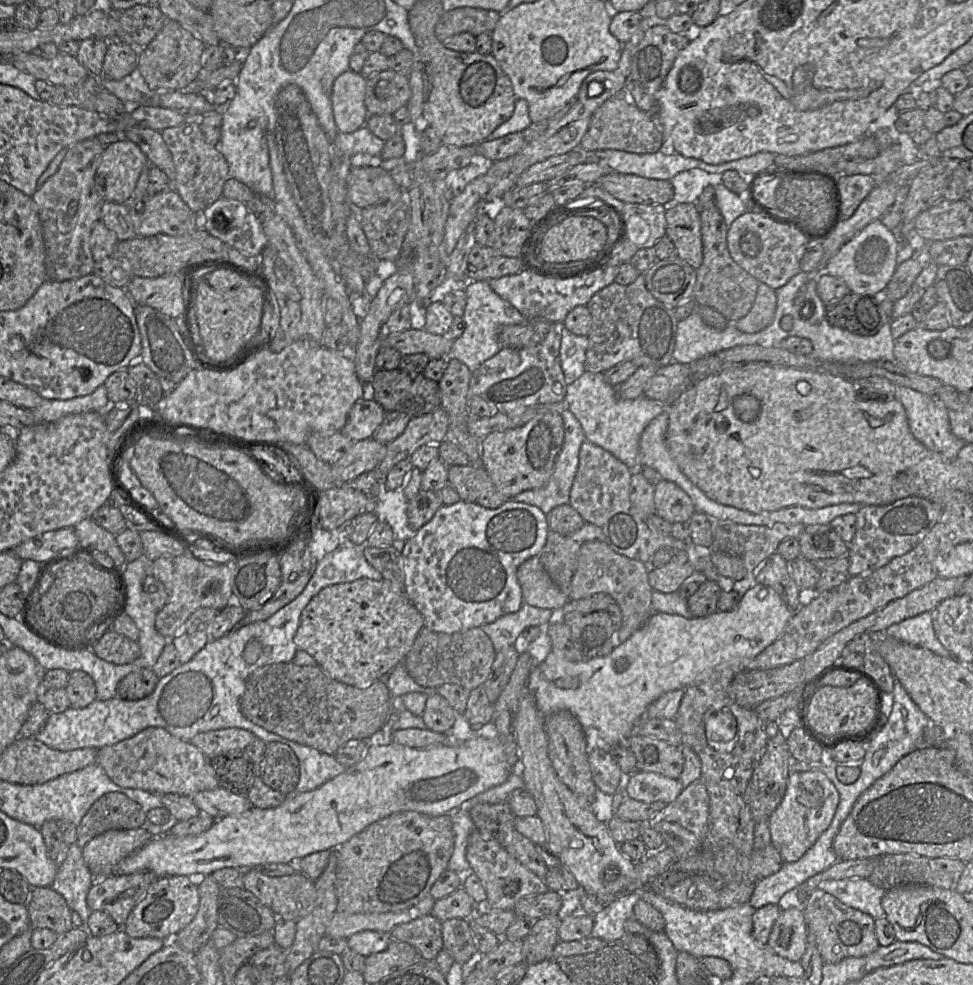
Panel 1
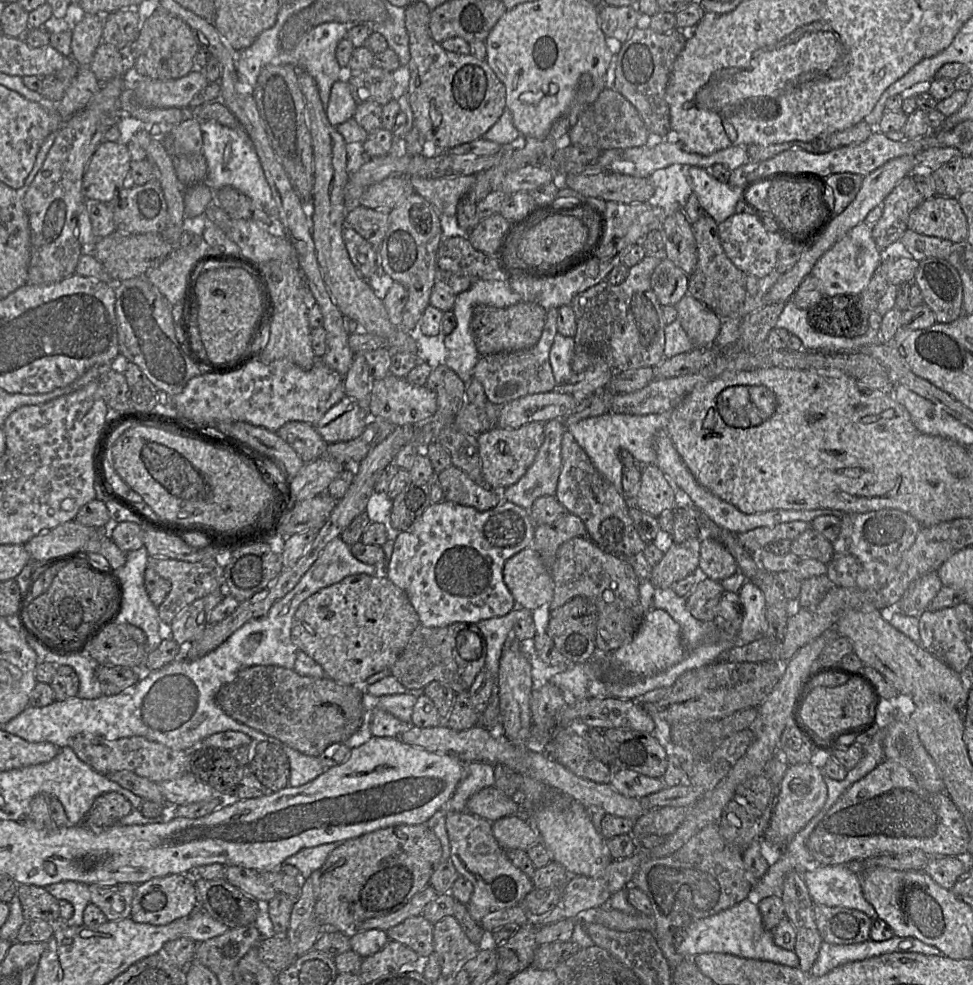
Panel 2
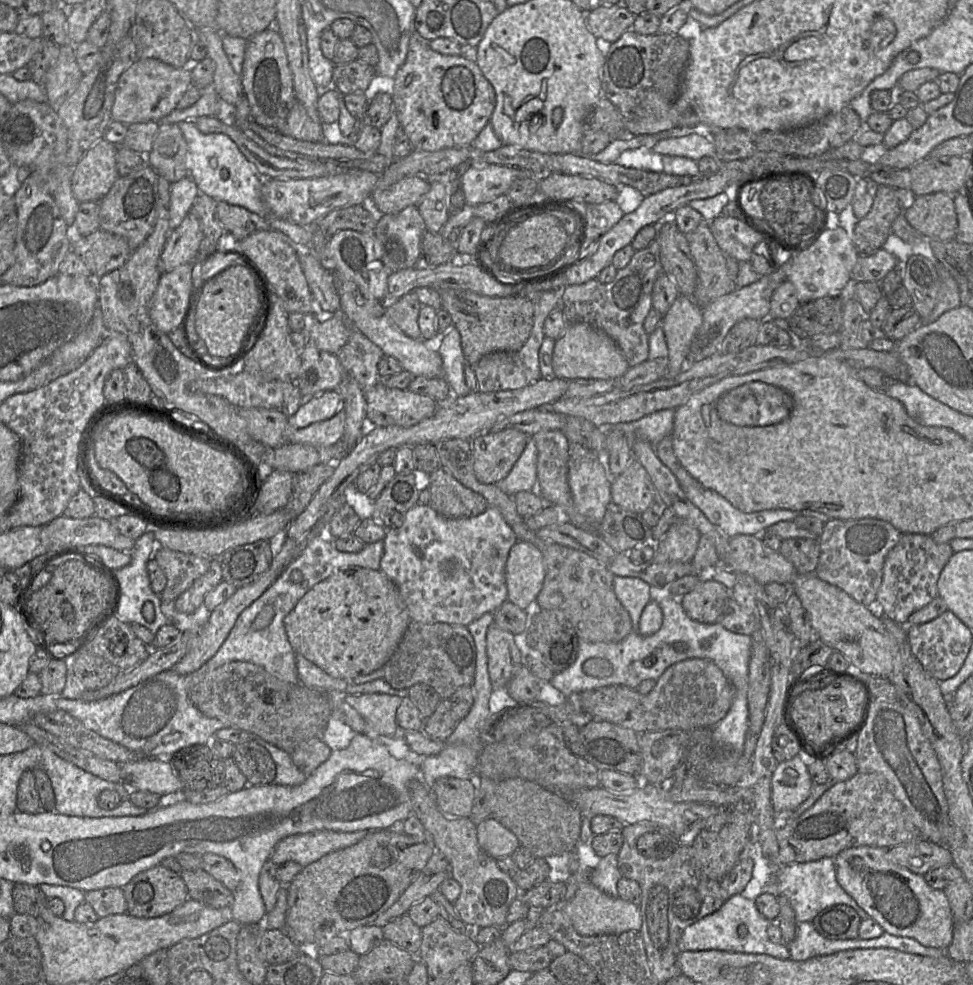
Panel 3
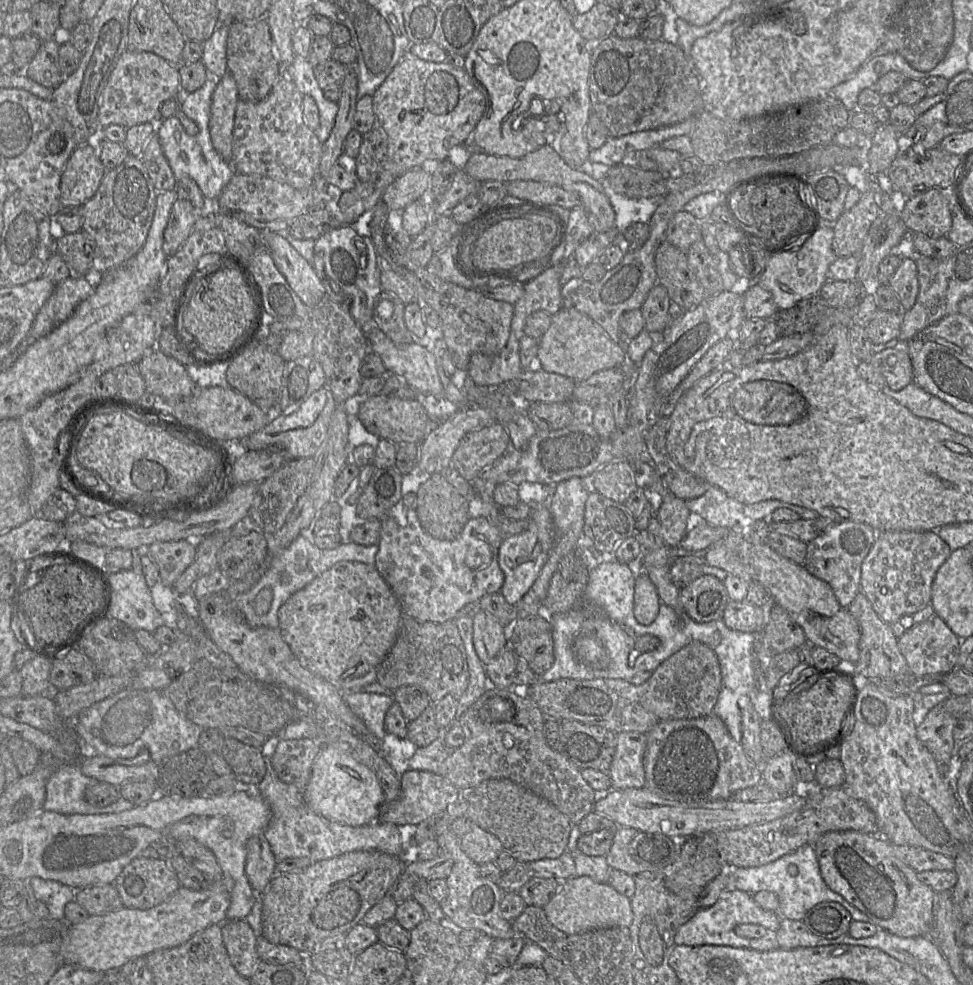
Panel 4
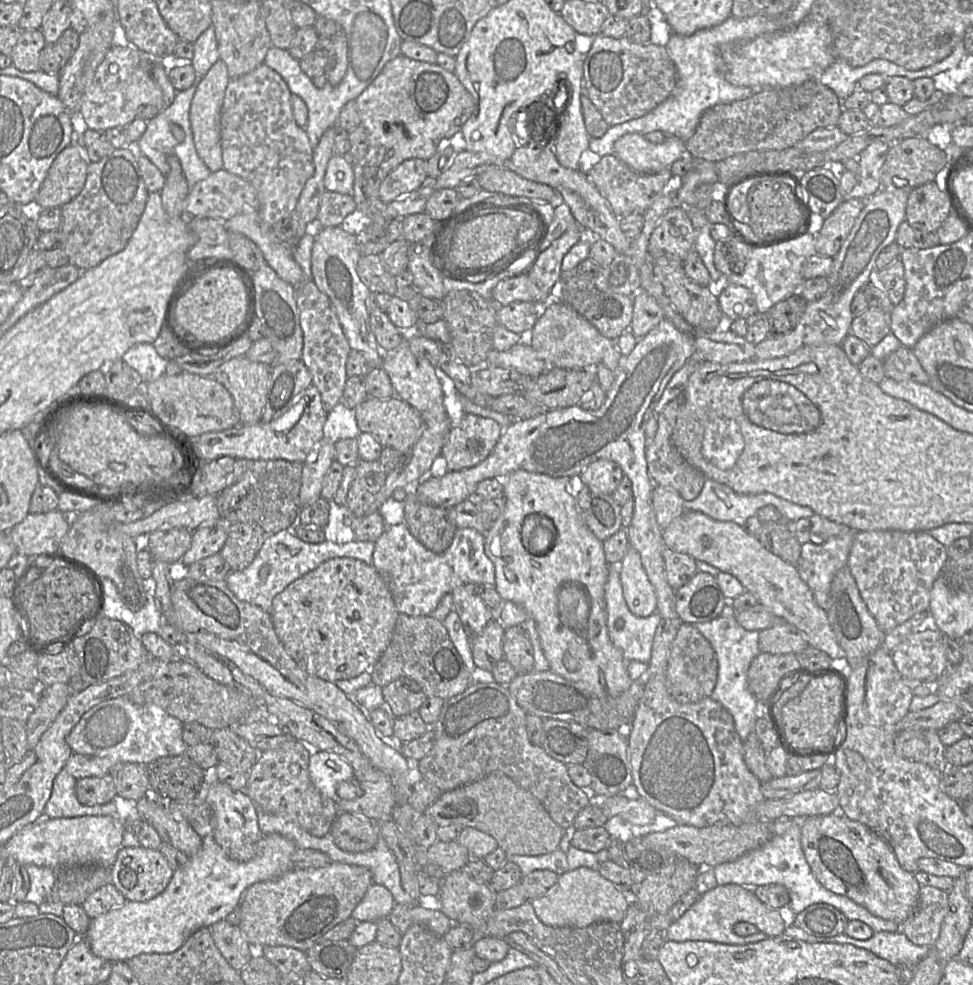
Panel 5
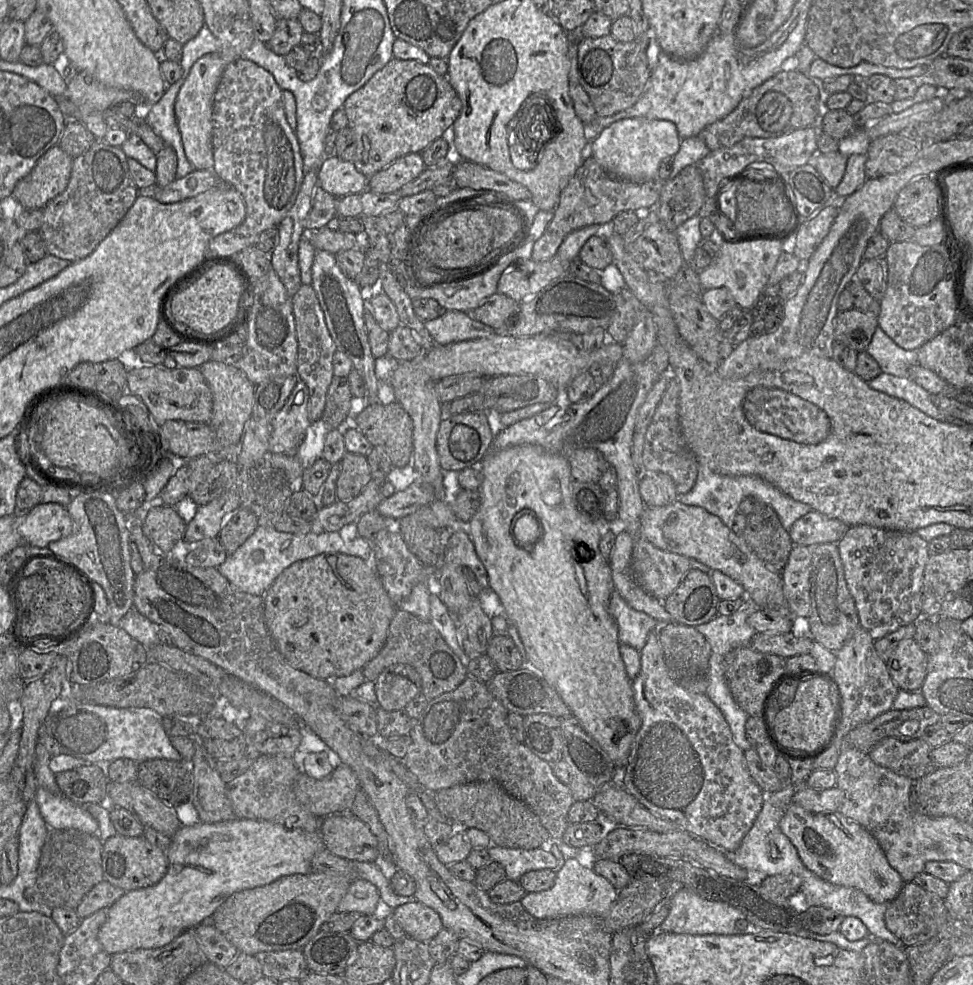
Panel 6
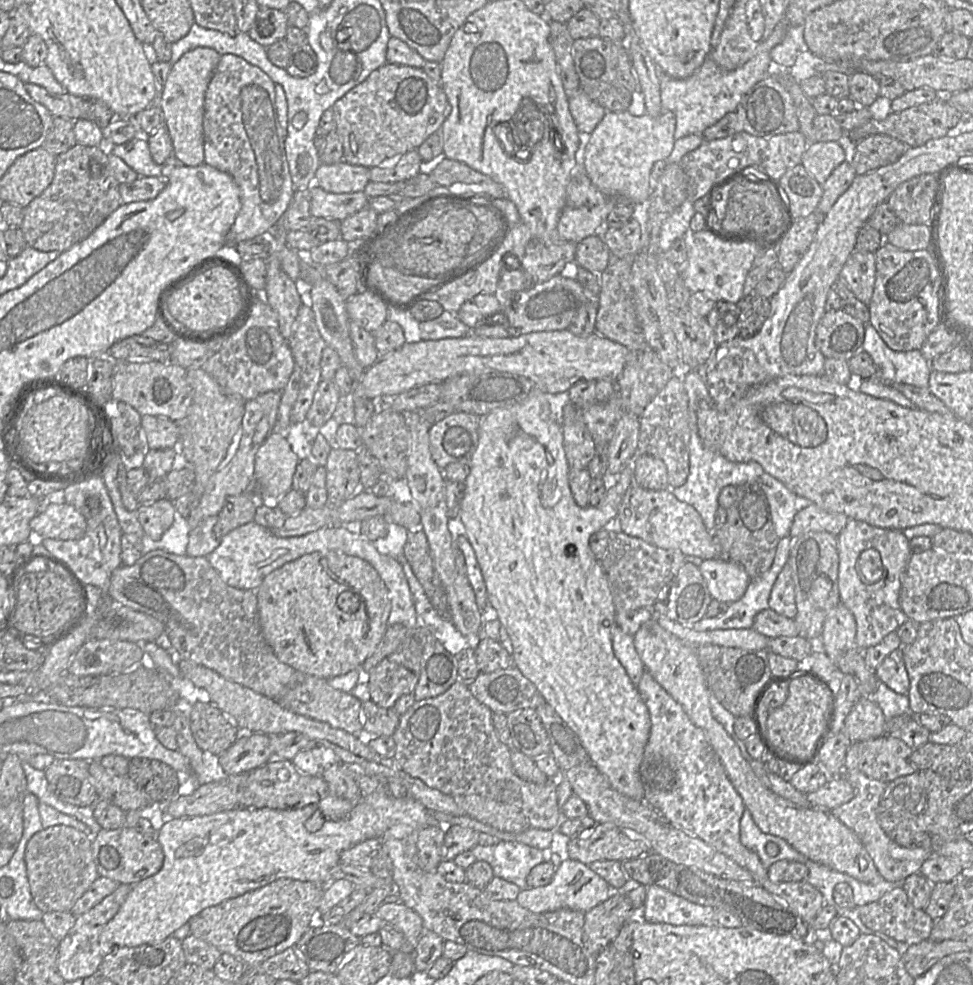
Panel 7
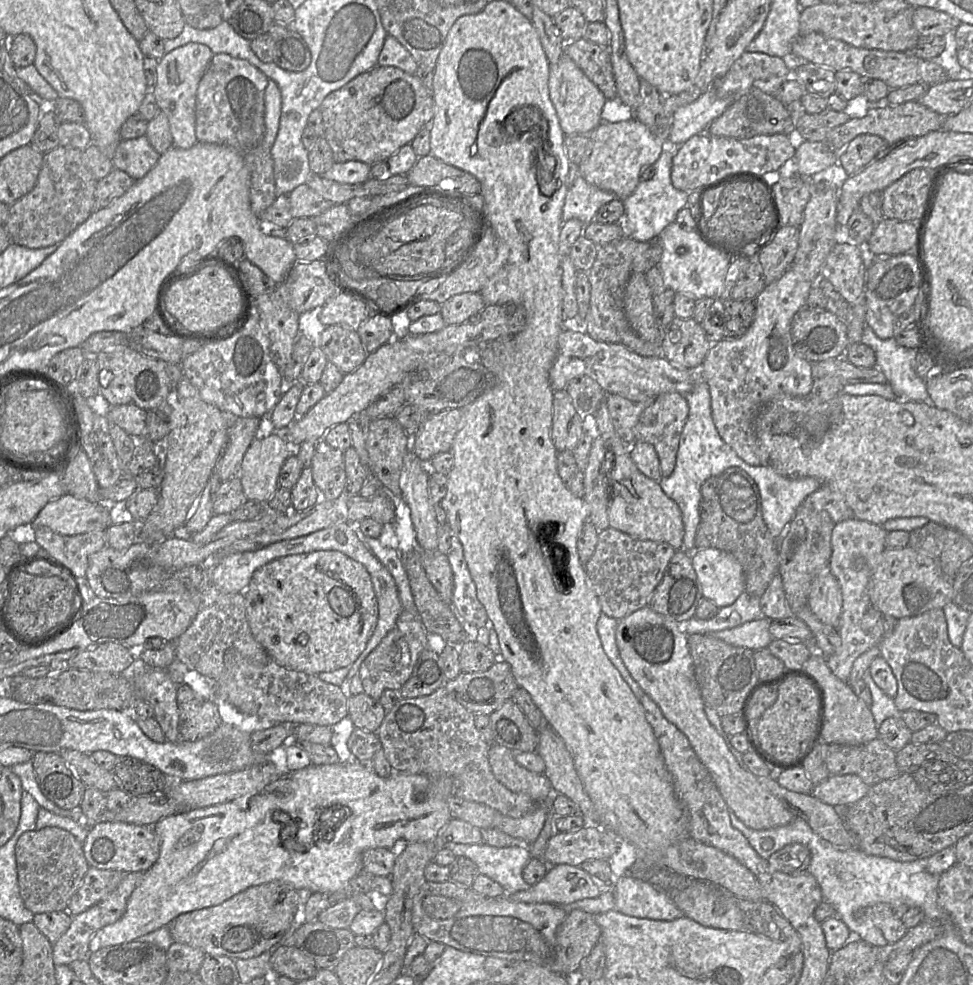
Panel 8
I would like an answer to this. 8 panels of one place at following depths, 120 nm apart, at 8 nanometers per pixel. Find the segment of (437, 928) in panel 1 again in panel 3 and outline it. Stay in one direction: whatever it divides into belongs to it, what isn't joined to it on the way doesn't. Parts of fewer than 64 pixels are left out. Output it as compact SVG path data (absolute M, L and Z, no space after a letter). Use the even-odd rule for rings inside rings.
M407 914L391 920L382 930L385 940L417 956L421 946L421 928Z

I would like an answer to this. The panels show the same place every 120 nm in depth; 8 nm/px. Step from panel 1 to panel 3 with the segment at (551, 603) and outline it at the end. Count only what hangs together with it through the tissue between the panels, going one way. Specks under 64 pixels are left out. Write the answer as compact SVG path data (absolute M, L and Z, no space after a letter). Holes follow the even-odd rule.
M518 540L510 549L505 566L508 600L531 611L535 608L545 574L541 552L533 544Z

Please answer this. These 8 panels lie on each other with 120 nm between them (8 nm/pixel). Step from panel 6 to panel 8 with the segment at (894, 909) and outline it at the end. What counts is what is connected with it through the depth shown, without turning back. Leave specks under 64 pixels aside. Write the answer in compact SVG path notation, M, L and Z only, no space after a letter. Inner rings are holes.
M887 903L860 908L854 913L854 919L857 922L872 922L889 943L899 941L908 930L894 915L893 906Z

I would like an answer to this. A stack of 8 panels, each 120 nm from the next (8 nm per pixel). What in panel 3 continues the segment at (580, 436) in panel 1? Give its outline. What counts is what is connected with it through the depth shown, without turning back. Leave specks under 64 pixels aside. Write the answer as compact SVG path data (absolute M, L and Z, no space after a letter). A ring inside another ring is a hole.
M529 438L527 444L509 474L497 484L505 493L513 497L520 491L531 491L537 488L536 444Z

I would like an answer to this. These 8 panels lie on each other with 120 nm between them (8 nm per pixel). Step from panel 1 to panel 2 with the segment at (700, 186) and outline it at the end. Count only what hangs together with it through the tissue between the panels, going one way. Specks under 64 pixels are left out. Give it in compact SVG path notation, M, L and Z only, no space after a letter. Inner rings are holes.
M672 164L653 172L649 179L654 187L654 194L647 202L662 209L667 216L683 210L693 193L688 182L689 168L690 165Z

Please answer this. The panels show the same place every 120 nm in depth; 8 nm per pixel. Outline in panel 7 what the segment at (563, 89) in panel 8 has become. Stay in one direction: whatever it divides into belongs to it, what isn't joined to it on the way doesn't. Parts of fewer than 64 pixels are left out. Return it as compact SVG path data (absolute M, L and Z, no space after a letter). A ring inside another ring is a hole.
M579 90L568 97L569 110L579 133L591 134L605 115L606 110L591 100L583 91Z

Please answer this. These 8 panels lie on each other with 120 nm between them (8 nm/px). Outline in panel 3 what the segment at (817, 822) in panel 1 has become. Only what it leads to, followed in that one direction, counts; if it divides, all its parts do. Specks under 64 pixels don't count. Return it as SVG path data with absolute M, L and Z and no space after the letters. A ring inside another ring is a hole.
M799 755L779 762L771 782L771 799L775 813L797 808L809 796L812 784L807 764Z

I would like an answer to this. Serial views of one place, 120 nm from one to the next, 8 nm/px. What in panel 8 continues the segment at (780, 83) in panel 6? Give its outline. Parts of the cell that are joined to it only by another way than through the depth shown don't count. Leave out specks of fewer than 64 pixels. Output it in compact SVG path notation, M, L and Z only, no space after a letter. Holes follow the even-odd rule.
M752 89L737 98L732 105L707 127L707 134L715 137L747 139L758 135L785 134L795 131L787 105L772 94Z

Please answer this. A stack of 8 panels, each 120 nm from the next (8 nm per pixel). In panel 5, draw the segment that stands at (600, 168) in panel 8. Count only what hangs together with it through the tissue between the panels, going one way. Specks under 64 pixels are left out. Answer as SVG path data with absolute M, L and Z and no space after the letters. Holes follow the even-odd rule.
M629 133L614 143L614 155L628 167L640 174L658 173L683 156L689 155L685 142L668 135L664 142L651 143L643 135Z

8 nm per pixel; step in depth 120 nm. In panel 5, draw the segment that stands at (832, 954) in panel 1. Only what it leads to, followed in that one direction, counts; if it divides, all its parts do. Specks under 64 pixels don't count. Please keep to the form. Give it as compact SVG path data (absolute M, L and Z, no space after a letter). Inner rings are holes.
M818 903L793 917L793 924L805 932L821 937L833 937L845 932L847 918L831 905Z

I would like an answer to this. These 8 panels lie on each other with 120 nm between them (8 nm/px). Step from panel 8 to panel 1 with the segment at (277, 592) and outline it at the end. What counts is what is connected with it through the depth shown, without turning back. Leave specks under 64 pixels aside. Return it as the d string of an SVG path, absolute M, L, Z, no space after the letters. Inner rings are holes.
M360 578L327 586L314 596L302 611L293 640L298 649L310 654L334 680L365 688L403 662L424 627L424 617L409 600L403 588L384 578Z

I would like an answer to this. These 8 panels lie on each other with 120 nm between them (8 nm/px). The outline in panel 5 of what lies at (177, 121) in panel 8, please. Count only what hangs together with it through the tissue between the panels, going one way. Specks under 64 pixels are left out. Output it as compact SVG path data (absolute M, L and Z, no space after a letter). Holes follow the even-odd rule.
M219 59L198 84L190 105L189 117L194 145L197 154L211 172L223 169L220 119L225 91L229 81L228 68L223 60Z

